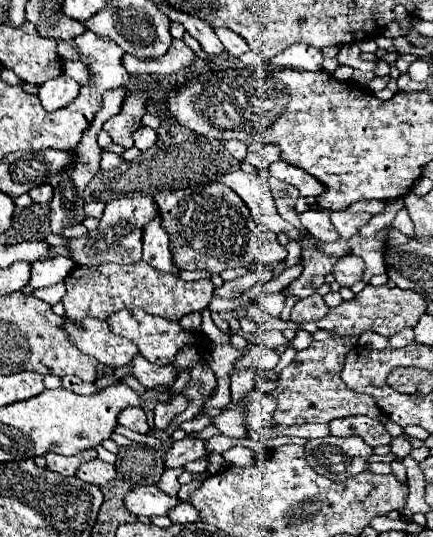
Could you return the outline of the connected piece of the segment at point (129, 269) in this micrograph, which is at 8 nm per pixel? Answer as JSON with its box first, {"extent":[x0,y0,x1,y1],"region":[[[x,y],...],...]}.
{"extent":[62,260,214,320],"region":[[[140,260],[136,264],[100,264],[100,266],[76,266],[72,274],[66,278],[66,296],[62,298],[62,304],[66,308],[66,316],[80,320],[86,316],[94,316],[100,320],[106,320],[108,314],[118,310],[132,310],[140,308],[148,314],[162,316],[166,320],[180,320],[182,316],[190,312],[202,312],[212,296],[214,296],[214,284],[212,280],[196,280],[196,282],[184,282],[178,280],[174,274],[164,274],[152,268],[148,262]]]}

